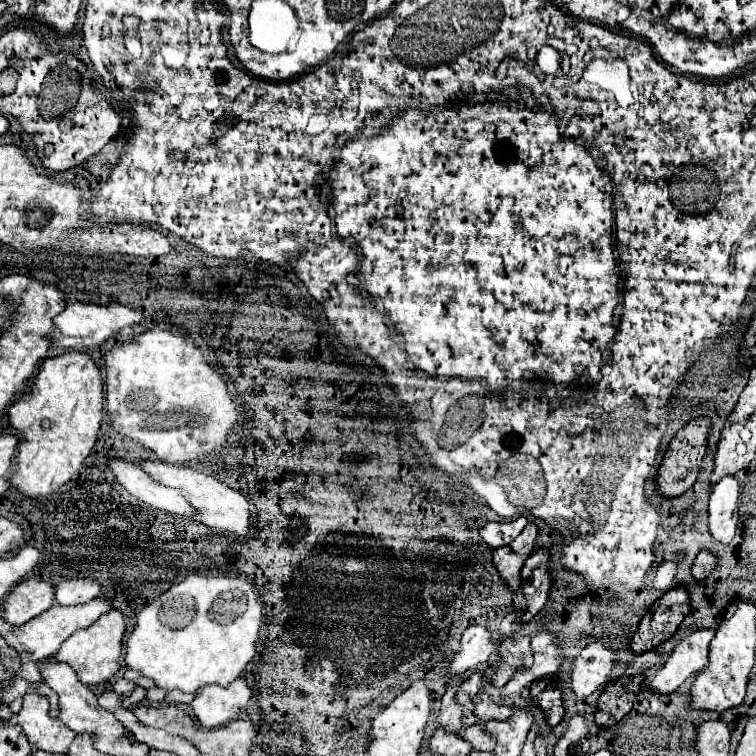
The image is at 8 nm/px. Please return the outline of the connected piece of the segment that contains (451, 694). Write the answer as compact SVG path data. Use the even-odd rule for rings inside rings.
M463 681L447 687L447 691L441 699L441 713L439 713L439 719L437 719L437 723L441 727L445 727L445 729L451 727L451 729L455 729L455 733L463 729L463 717L465 717L465 713L461 709L461 703L455 701L455 695L457 695L457 689L461 687L461 683Z

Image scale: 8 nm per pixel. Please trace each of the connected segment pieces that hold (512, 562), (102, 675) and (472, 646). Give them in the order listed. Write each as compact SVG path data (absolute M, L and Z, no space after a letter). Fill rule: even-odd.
M529 523L511 545L501 545L493 551L493 563L511 589L519 589L521 585L521 567L535 547L537 533L537 525Z
M113 609L113 611L105 613L103 617L99 617L91 625L91 629L83 629L83 631L73 633L61 645L55 659L69 663L85 685L97 685L101 681L113 679L119 673L119 669L121 669L119 659L121 659L121 651L123 651L123 635L125 635L125 615L119 609Z
M469 625L461 637L461 651L451 661L451 673L461 675L473 667L481 667L495 651L497 645L491 639L491 629L483 625Z

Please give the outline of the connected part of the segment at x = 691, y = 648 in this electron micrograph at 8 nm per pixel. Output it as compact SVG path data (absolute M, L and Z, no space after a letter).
M697 629L687 635L671 653L669 661L649 683L649 689L657 693L673 693L691 675L705 669L709 661L709 643L715 637L715 629Z

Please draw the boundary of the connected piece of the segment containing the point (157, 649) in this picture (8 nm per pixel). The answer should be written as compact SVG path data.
M193 573L147 605L127 639L125 663L155 679L157 687L195 693L209 683L227 687L255 657L263 623L261 603L243 577L205 577Z

